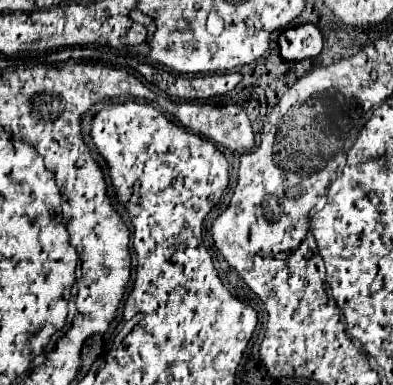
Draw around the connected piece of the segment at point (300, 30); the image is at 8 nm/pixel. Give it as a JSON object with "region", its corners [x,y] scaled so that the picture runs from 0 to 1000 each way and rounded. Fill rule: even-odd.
{"region":[[[779,60],[763,70],[738,70],[712,91],[712,143],[728,158],[768,158],[784,148],[804,148],[819,132],[824,96],[799,60]]]}

